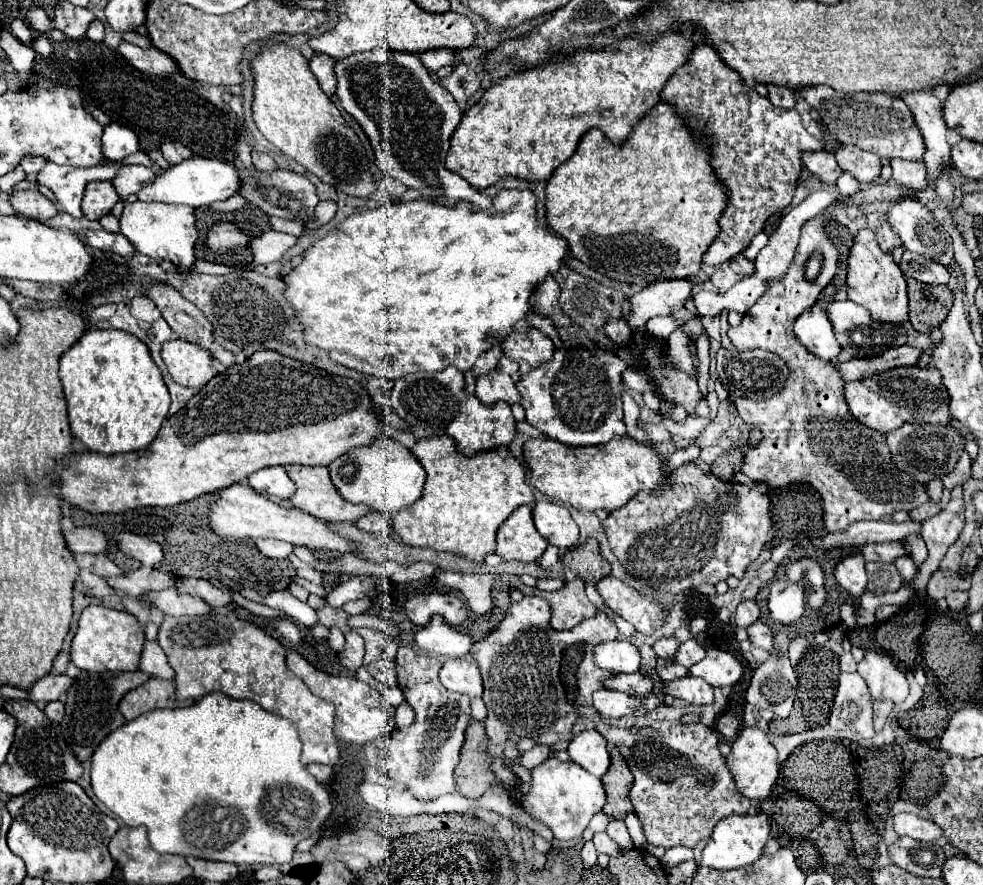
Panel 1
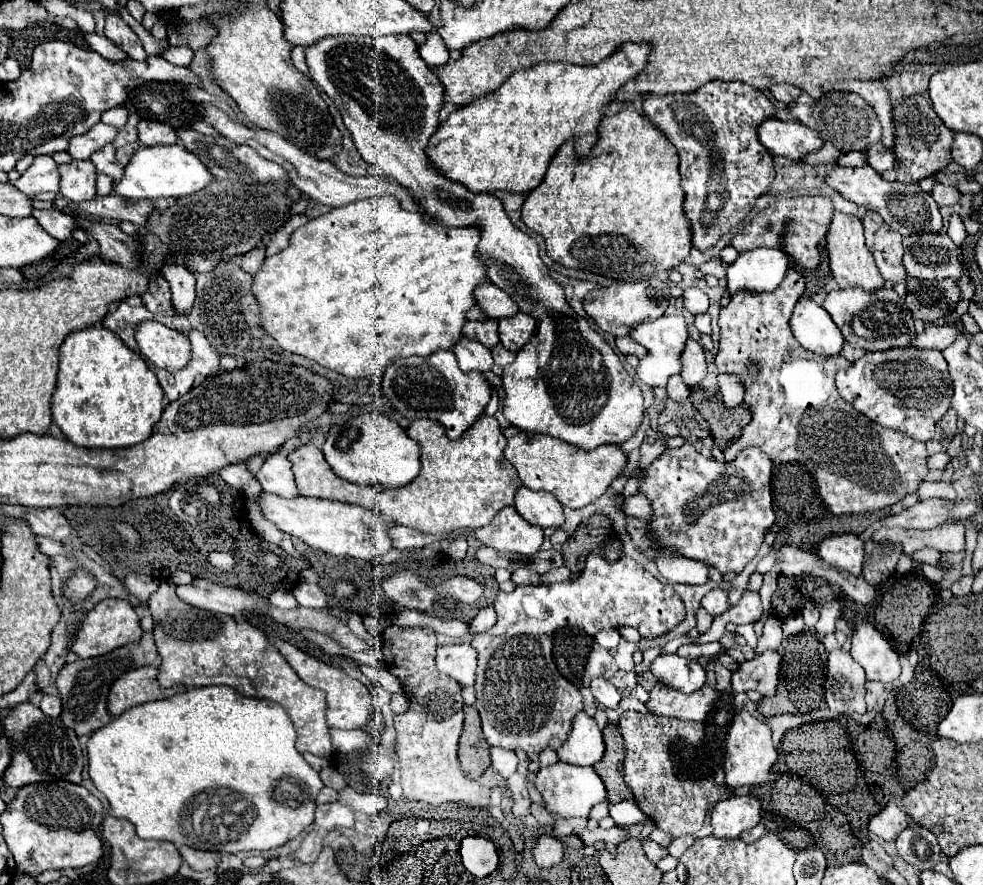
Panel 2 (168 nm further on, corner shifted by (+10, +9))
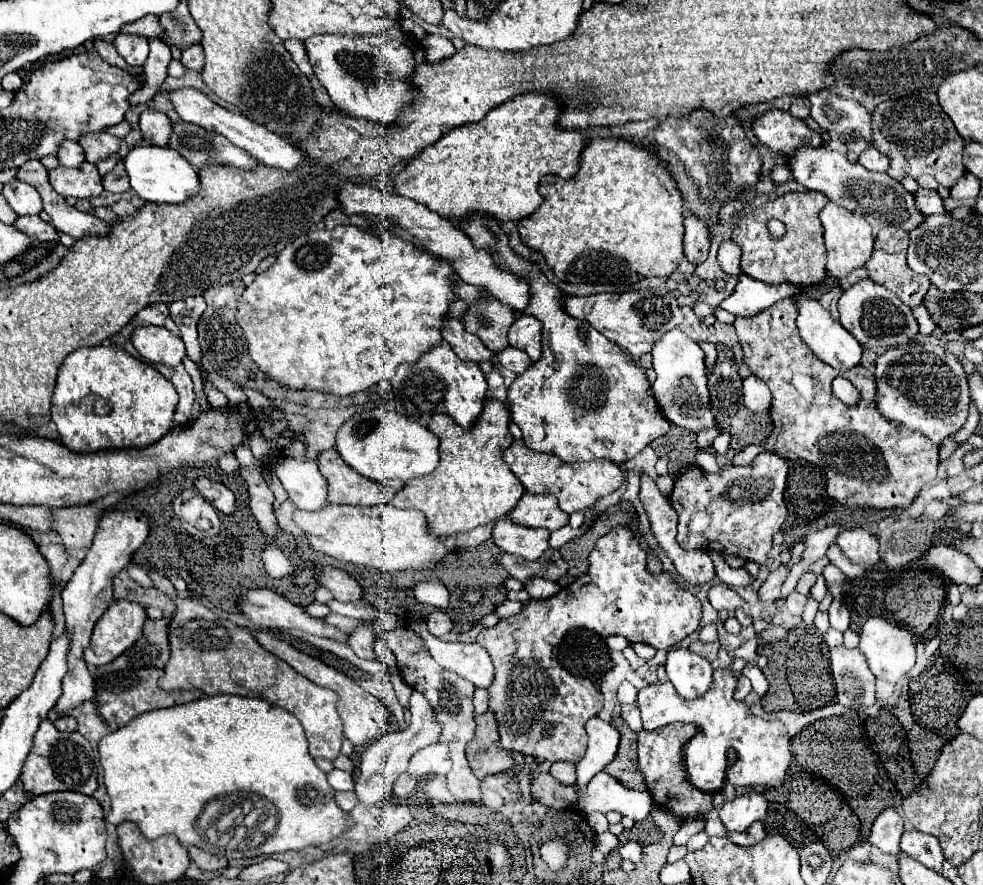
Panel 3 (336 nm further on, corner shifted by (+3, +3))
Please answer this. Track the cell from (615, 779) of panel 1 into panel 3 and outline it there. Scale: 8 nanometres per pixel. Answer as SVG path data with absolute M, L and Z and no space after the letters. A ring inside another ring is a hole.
M615 717L611 723L619 729L621 743L619 743L617 757L605 767L605 771L617 777L625 787L639 789L639 791L647 789L645 777L637 767L637 733L631 731L631 727L625 723L623 717Z

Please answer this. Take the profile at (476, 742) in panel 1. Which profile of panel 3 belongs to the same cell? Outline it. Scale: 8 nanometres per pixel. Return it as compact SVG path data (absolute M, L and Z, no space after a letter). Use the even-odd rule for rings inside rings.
M493 711L477 715L475 737L467 745L467 759L475 775L495 775L511 769L511 751L501 749Z

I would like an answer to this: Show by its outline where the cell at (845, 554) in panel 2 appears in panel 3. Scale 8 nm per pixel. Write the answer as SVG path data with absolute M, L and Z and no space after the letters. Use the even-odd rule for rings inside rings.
M845 529L837 537L841 551L859 567L873 567L879 561L879 541L867 529Z

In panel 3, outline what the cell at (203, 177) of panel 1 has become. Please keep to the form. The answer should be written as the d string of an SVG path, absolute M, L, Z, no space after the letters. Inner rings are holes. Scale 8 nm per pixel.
M137 145L123 157L125 171L131 181L131 189L149 203L183 203L199 191L197 169L185 161L177 151L169 147L155 145Z

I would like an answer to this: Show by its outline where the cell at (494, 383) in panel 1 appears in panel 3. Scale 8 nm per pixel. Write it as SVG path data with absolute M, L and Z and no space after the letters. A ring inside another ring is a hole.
M445 317L445 325L443 325L443 339L451 345L451 349L457 353L457 357L461 357L463 361L491 361L493 359L493 351L489 351L479 337L471 335L465 331L463 323L459 319L453 317Z

